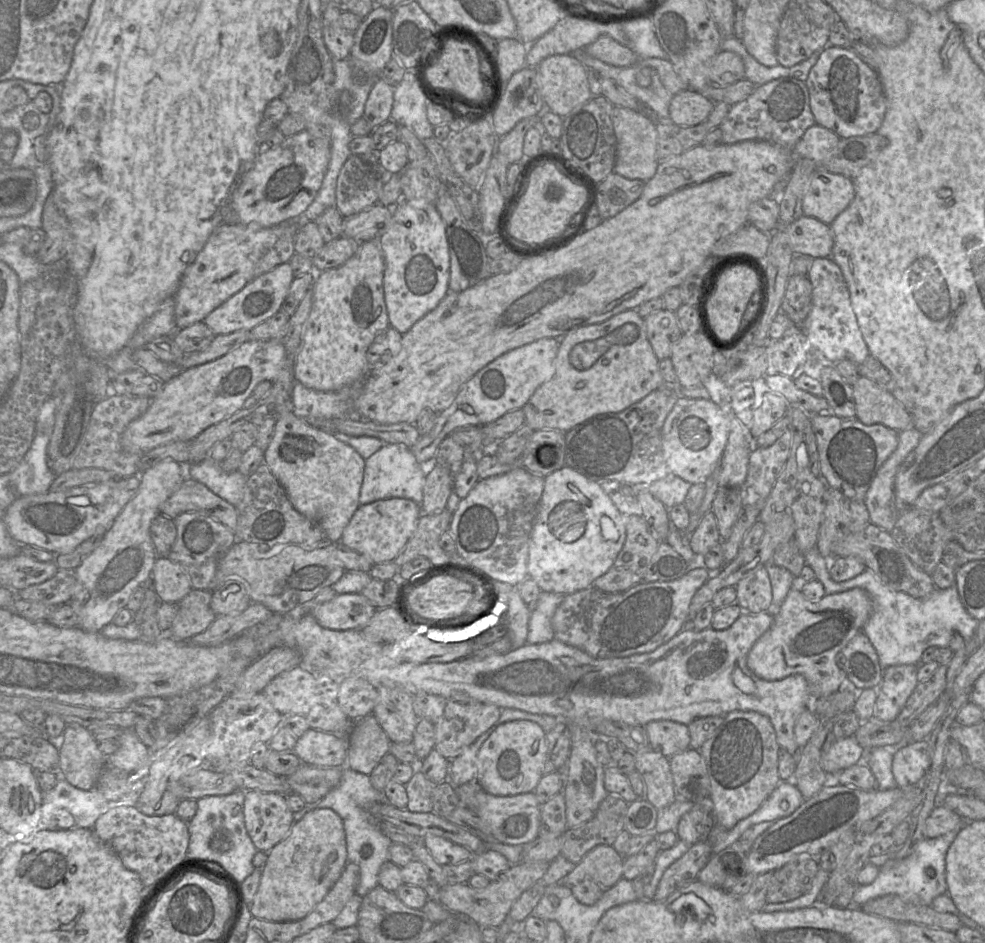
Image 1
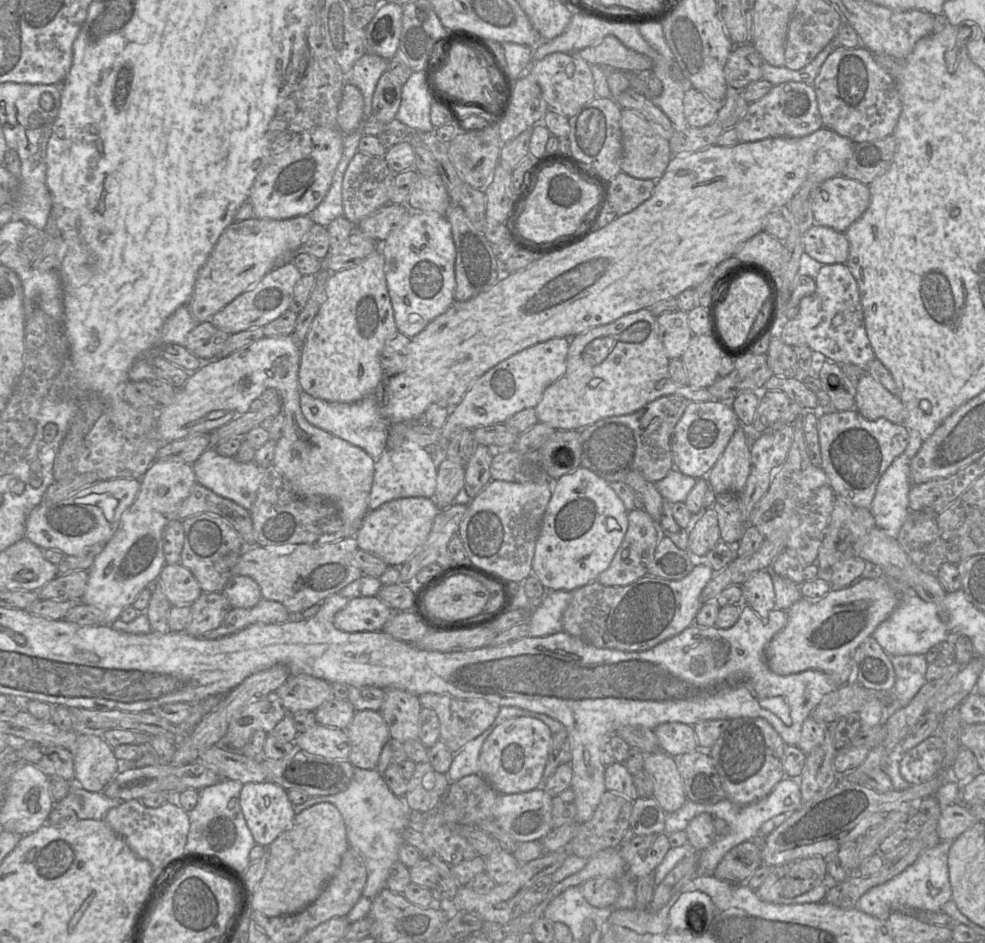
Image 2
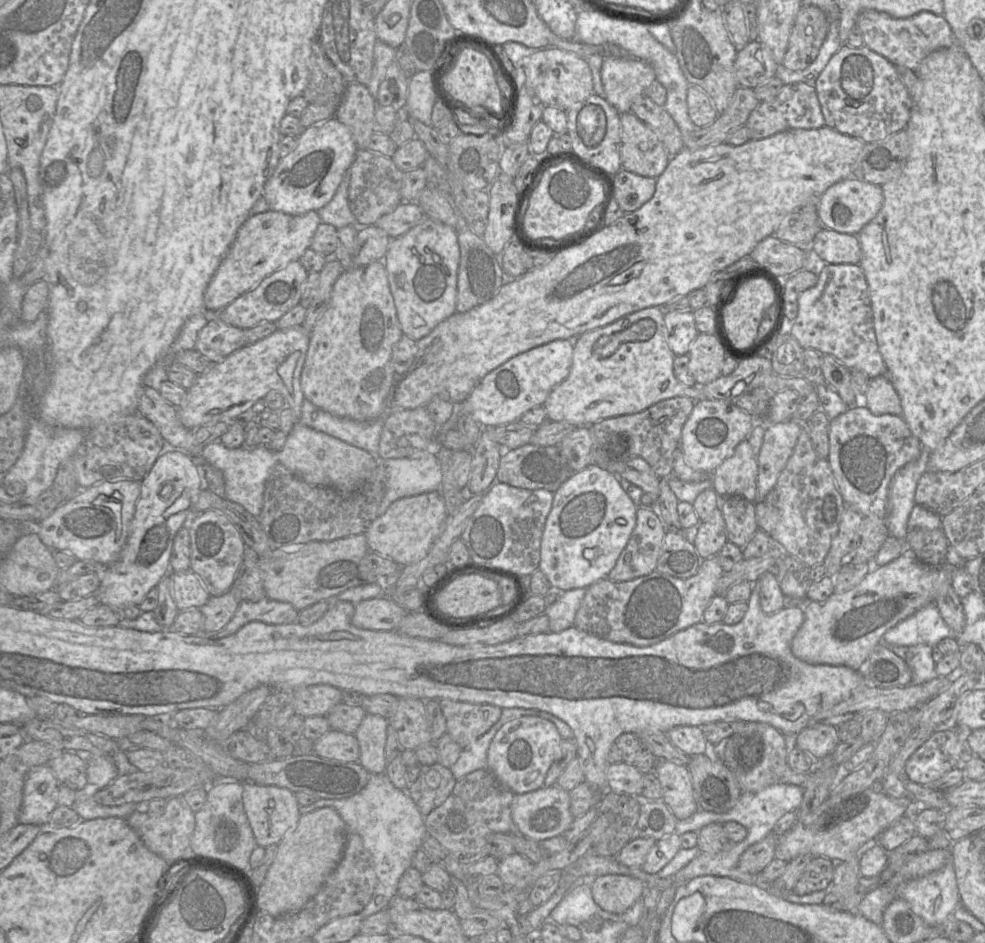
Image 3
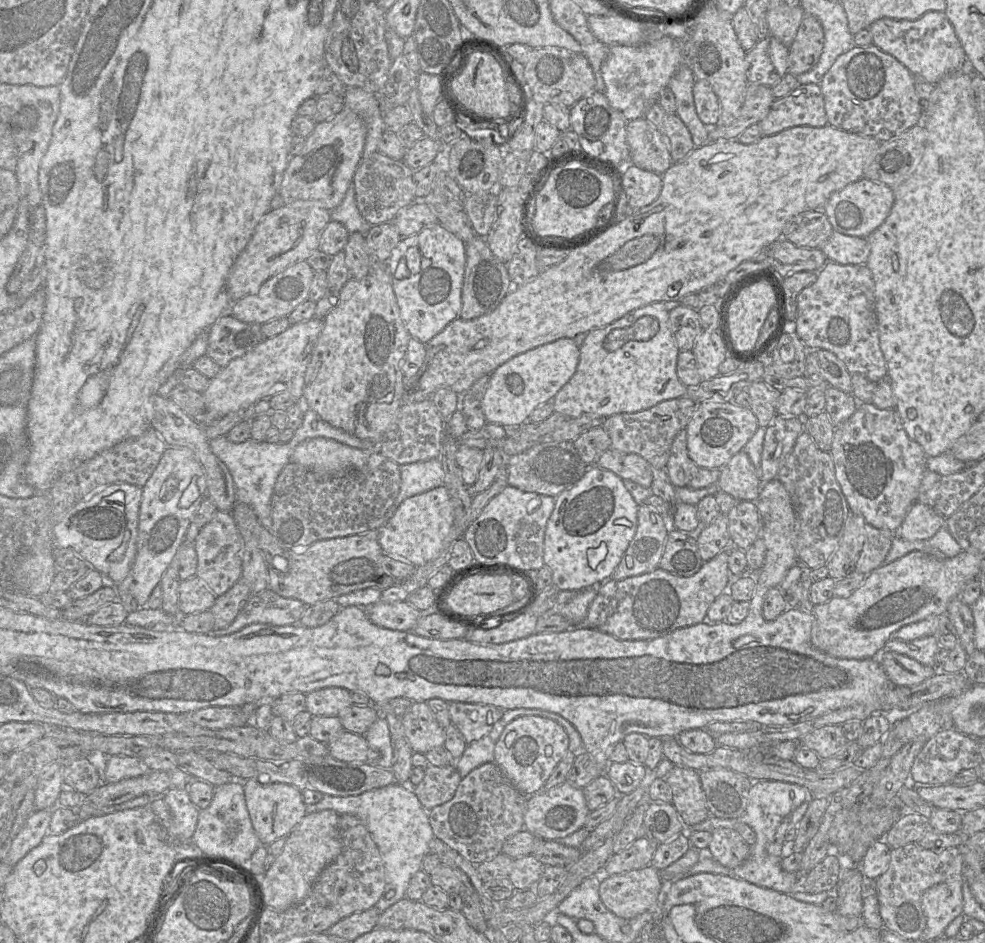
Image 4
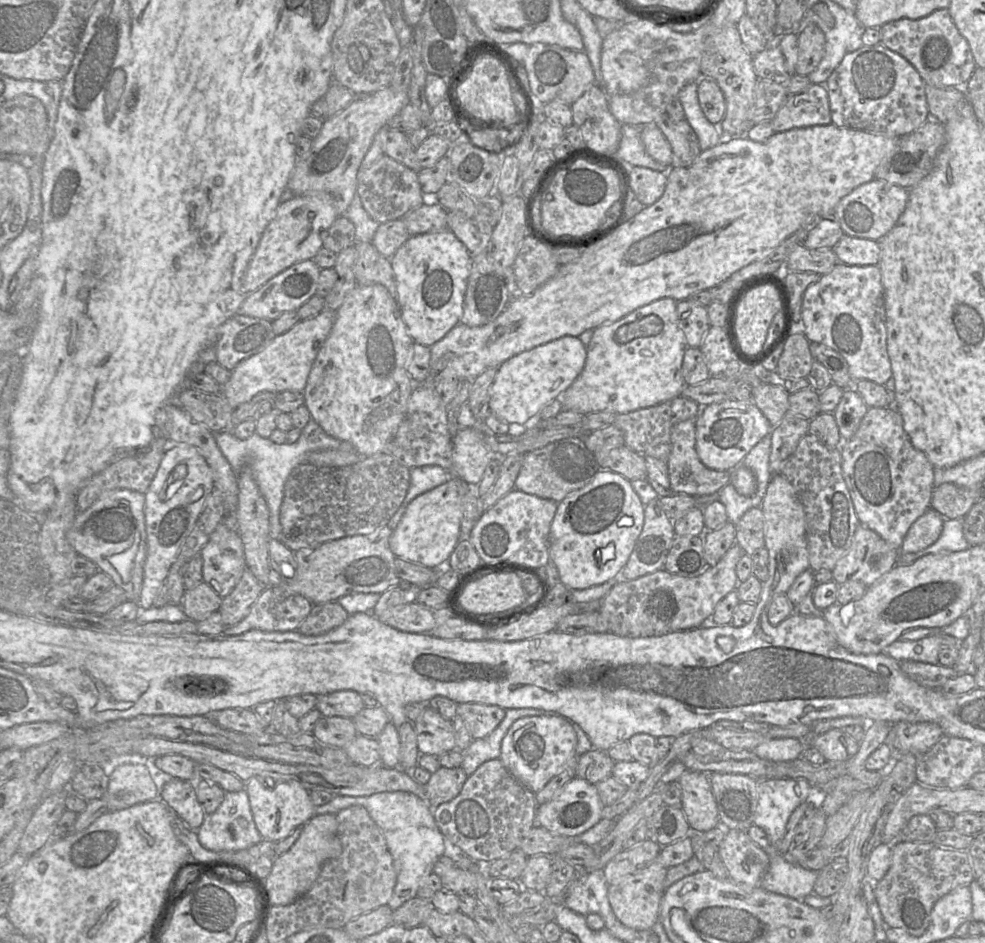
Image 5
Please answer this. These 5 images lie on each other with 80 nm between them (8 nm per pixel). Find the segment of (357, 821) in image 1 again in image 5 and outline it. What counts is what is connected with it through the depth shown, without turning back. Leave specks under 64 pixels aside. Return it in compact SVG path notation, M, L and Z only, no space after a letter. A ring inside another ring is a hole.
M405 791L381 792L369 796L334 796L333 799L321 806L315 806L314 816L322 814L334 814L353 805L363 806L369 813L370 817L382 831L388 850L393 859L394 869L397 875L397 882L391 899L387 905L394 911L410 899L417 897L417 891L421 884L421 880L433 873L433 866L437 859L444 855L445 852L445 837L440 832L430 806L426 800L422 800L415 794Z

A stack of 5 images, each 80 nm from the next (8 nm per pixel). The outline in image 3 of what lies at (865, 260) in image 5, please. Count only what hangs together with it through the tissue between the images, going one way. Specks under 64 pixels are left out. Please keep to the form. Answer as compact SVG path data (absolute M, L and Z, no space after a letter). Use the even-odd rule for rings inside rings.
M821 228L811 250L828 264L859 264L862 250L857 235Z

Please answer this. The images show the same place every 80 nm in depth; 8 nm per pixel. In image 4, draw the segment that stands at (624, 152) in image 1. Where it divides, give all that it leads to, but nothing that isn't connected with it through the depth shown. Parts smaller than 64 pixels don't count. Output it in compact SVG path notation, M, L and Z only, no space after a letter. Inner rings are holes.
M645 117L627 121L629 161L635 166L663 175L673 164L663 135Z

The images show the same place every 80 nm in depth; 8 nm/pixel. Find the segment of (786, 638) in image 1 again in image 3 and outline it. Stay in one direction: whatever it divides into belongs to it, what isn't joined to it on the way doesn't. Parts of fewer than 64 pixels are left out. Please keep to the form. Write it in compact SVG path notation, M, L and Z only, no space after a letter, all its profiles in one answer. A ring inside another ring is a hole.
M907 550L898 558L870 571L854 588L831 594L824 601L806 601L801 606L804 622L791 642L792 654L809 664L844 665L854 670L860 669L873 649L883 640L883 635L898 623L913 615L922 607L934 603L937 597L952 583L953 569L944 564L931 566L921 562L912 550Z

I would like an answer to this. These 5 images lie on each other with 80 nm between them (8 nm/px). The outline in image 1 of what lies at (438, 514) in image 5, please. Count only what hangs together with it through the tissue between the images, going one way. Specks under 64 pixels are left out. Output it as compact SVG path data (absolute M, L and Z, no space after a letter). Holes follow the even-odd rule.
M389 498L360 505L345 528L340 543L354 550L375 565L393 562L416 530L421 507L412 500Z

